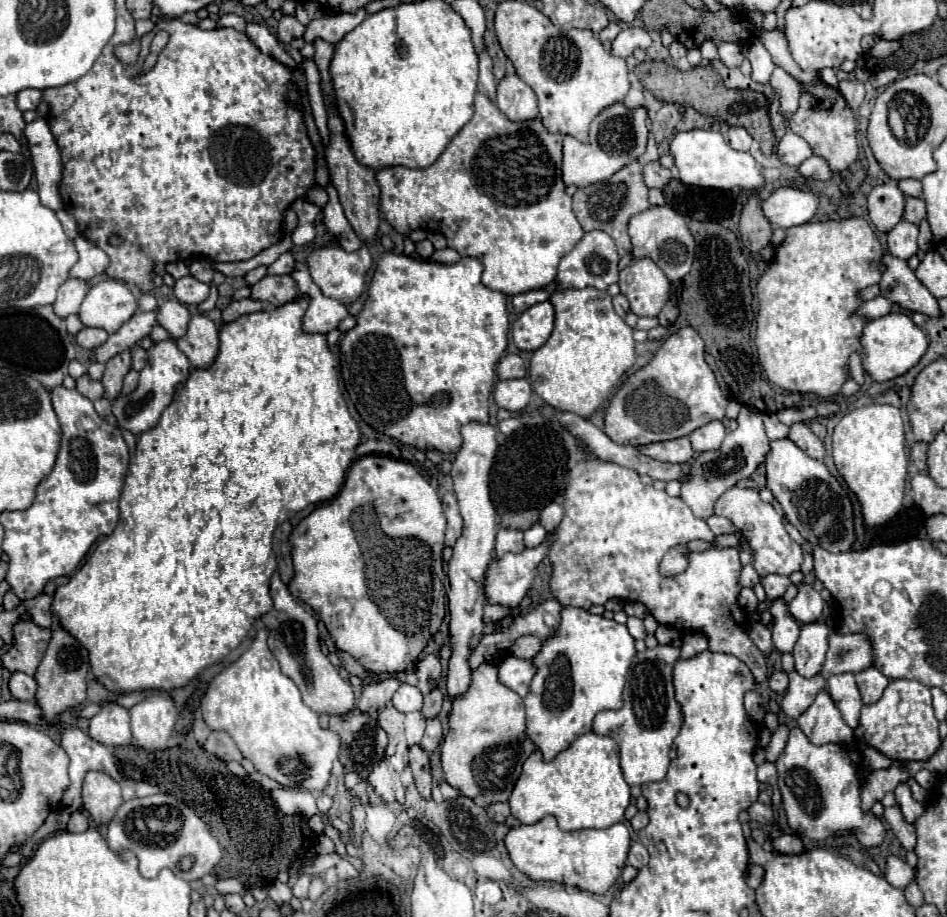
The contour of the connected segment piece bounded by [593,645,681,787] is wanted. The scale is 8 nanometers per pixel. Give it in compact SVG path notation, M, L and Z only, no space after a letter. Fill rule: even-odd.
M659 645L637 653L627 673L627 687L623 691L625 705L617 711L601 711L593 719L593 733L611 737L619 745L621 771L631 787L661 781L667 773L669 749L681 729L681 707L673 697L671 677L673 663L677 659L679 649L671 645Z

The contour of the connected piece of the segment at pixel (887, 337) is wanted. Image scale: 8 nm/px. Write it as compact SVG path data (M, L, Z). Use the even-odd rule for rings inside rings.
M889 313L885 317L869 321L861 333L859 343L861 343L859 355L861 355L861 363L863 363L865 373L873 381L881 383L881 381L889 381L893 377L899 377L901 373L907 373L925 353L929 339L927 339L927 333L921 327L917 327L909 315Z

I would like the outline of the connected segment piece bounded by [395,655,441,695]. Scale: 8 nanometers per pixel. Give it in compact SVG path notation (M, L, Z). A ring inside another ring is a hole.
M423 655L417 663L415 673L395 673L395 677L401 683L415 685L423 695L427 695L437 687L437 681L441 677L441 663L435 655Z

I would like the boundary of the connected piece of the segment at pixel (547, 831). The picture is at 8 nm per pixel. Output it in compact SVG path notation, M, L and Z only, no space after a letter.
M551 815L543 817L535 825L517 825L509 829L505 837L513 865L531 881L553 881L579 887L595 895L605 895L617 881L625 867L630 843L629 829L623 823L615 823L607 829L581 829L567 833L559 829Z

